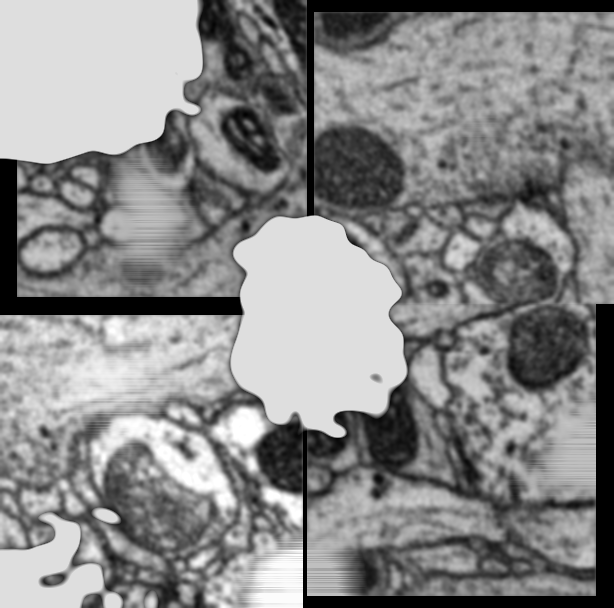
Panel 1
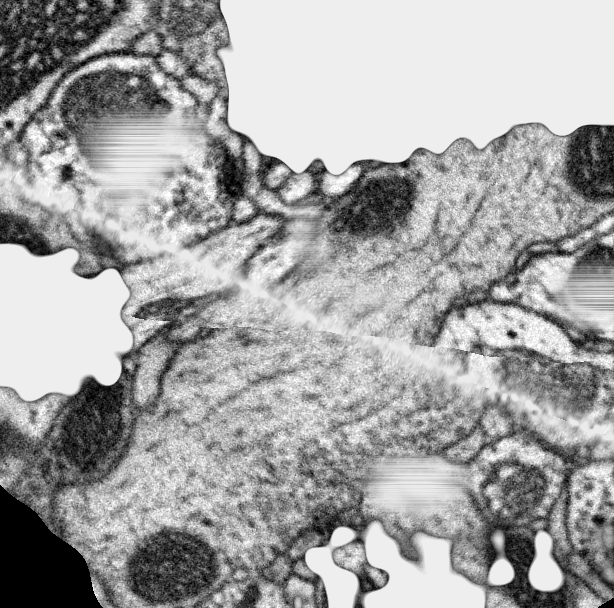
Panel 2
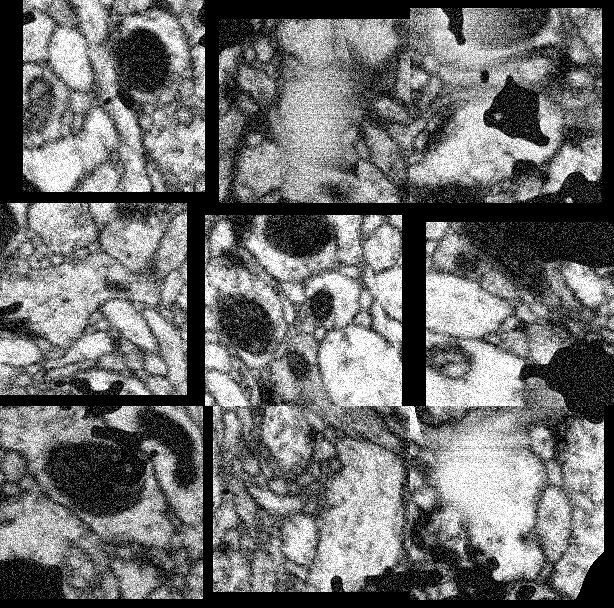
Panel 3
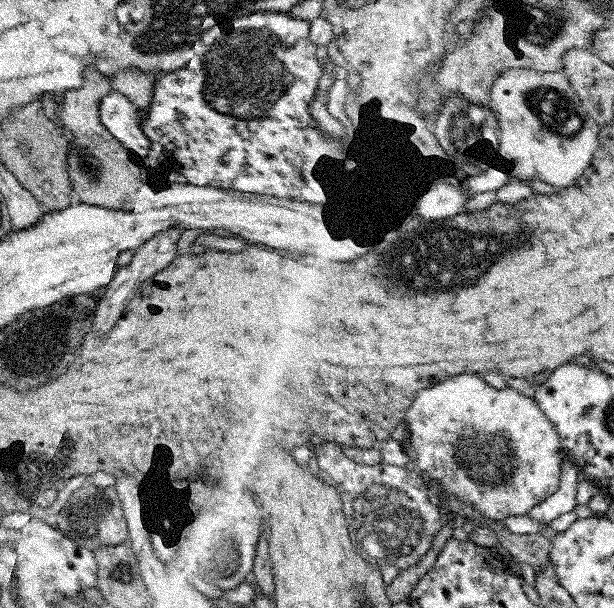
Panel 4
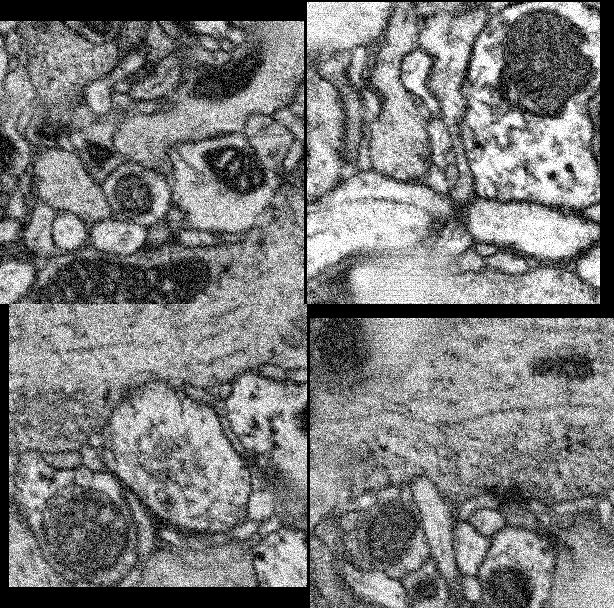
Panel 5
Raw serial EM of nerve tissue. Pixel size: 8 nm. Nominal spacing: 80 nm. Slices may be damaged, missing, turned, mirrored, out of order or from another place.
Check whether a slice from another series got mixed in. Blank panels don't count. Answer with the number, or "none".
3

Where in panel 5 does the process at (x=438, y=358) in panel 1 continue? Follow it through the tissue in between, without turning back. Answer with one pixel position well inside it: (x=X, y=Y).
(x=415, y=70)

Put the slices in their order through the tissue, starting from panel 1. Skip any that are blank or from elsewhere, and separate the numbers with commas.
1, 2, 4, 5

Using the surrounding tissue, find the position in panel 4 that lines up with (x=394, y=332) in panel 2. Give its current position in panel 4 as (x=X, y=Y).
(x=388, y=360)

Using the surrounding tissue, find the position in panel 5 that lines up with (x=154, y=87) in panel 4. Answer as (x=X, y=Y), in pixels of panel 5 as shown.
(x=464, y=43)

